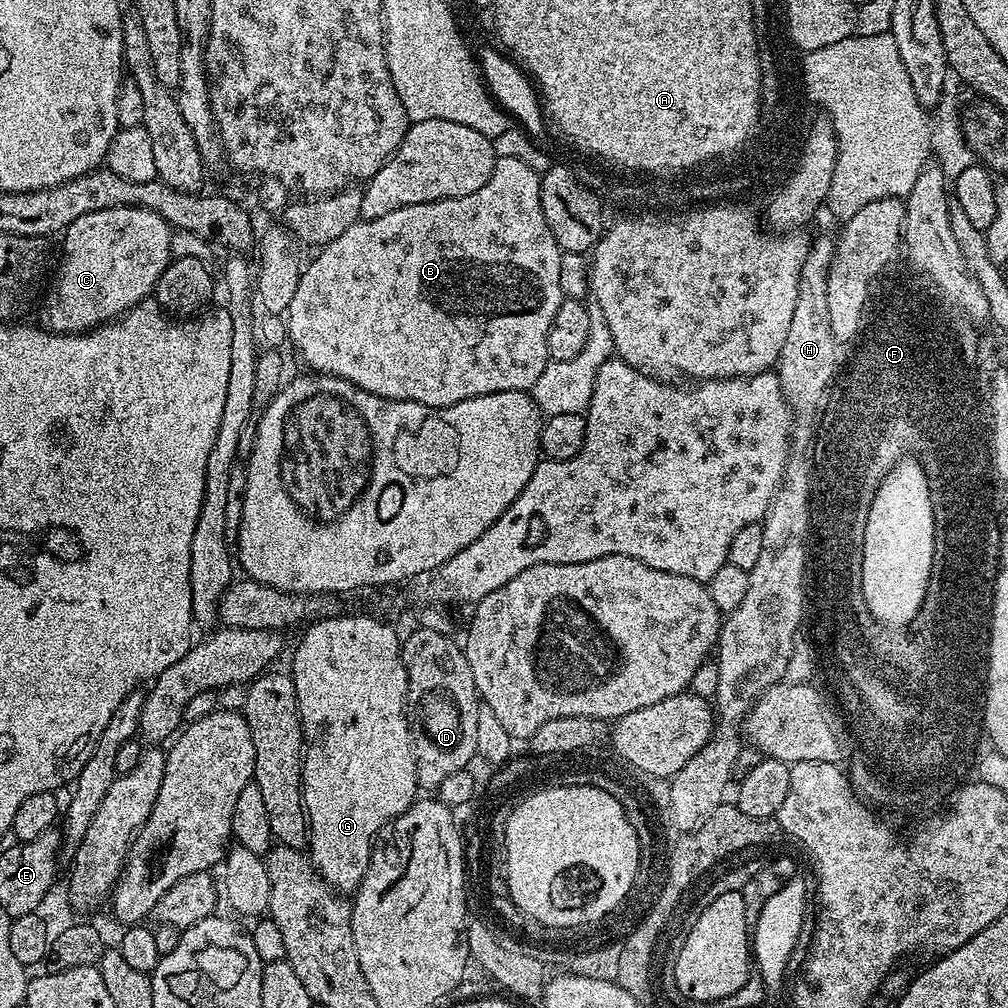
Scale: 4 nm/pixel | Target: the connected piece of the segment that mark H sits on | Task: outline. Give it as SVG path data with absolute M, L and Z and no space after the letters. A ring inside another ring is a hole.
M822 236L811 243L806 262L799 275L798 300L795 303L793 321L789 333L782 344L782 352L776 363L776 373L782 386L783 396L789 408L801 419L810 418L821 407L831 380L838 370L838 347L830 326L829 306L827 305L826 282L829 267L835 256L835 239Z

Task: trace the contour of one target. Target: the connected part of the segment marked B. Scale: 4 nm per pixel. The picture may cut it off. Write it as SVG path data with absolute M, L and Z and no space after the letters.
M496 157L496 165L490 174L490 178L486 182L486 186L481 186L479 190L474 190L474 194L466 194L458 198L450 198L449 200L435 200L434 202L426 202L425 204L415 204L414 206L402 206L402 210L393 210L391 214L386 214L382 218L374 218L373 220L365 220L363 218L356 221L354 226L350 226L350 230L345 230L339 238L334 238L334 242L323 245L319 249L320 252L312 261L307 261L306 267L300 273L300 281L298 282L298 290L291 299L289 308L286 311L287 321L287 339L290 344L300 351L300 356L309 364L311 371L316 374L325 376L337 376L346 382L350 382L354 386L358 386L362 390L366 390L375 396L381 396L387 400L413 400L419 404L425 404L431 408L445 408L446 406L454 406L463 400L470 398L478 398L486 394L498 394L499 392L528 392L534 382L538 382L538 378L542 374L542 370L548 364L548 347L546 346L546 334L550 334L550 322L554 322L554 314L558 314L558 306L564 300L562 294L562 285L560 273L562 267L562 258L560 257L560 247L554 238L554 234L550 230L550 226L546 226L546 218L542 214L542 198L540 197L540 177L541 173L534 171L525 162L519 161L518 158Z

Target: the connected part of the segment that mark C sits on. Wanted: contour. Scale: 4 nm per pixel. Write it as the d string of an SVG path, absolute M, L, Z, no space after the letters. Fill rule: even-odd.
M122 206L121 208L107 208L106 210L94 210L94 214L82 214L82 218L74 218L70 226L64 229L62 239L64 239L64 253L60 256L60 265L56 268L56 281L52 284L52 289L43 297L44 316L48 319L47 327L56 334L83 334L91 332L93 328L99 328L101 324L107 324L130 311L135 304L141 304L142 301L149 299L155 293L156 283L162 276L163 271L174 259L172 252L172 235L174 229L171 224L167 224L161 216L149 208L131 208Z

